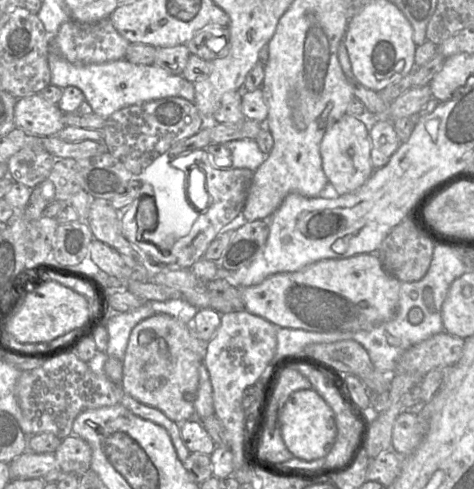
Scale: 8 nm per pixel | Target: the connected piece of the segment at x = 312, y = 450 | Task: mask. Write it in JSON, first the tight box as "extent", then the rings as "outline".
{"extent":[280,390,337,461],"outline":[[[298,390],[291,394],[284,405],[280,415],[280,432],[287,449],[298,459],[313,461],[324,458],[337,436],[335,414],[314,390]]]}

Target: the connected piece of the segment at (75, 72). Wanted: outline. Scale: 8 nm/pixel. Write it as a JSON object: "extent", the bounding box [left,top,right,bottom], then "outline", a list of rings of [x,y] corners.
{"extent":[49,47,195,120],"outline":[[[54,47],[49,53],[49,67],[51,85],[61,89],[68,86],[79,88],[85,96],[85,101],[92,107],[93,113],[105,120],[122,108],[162,98],[181,97],[190,102],[195,101],[194,83],[181,74],[170,74],[155,64],[137,65],[125,58],[102,64],[76,64],[63,58]]]}

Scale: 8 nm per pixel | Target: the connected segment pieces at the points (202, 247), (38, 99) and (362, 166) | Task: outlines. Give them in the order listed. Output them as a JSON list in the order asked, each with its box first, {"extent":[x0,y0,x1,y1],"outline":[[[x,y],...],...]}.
[{"extent":[166,149,254,268],"outline":[[[205,149],[194,150],[181,155],[171,161],[171,166],[185,172],[187,177],[192,168],[198,167],[201,169],[205,173],[206,188],[210,196],[210,206],[199,214],[188,235],[180,239],[183,250],[176,254],[176,262],[173,262],[173,265],[166,265],[191,268],[198,260],[203,258],[208,246],[223,228],[238,216],[242,216],[254,172],[249,169],[218,169],[212,164]]]},{"extent":[15,93,64,136],"outline":[[[39,93],[17,99],[15,126],[34,136],[54,136],[64,127],[64,113]]]},{"extent":[320,113,375,195],"outline":[[[346,113],[325,132],[320,144],[322,168],[328,182],[339,195],[356,191],[372,176],[375,169],[371,164],[370,153],[369,130],[355,116]]]}]

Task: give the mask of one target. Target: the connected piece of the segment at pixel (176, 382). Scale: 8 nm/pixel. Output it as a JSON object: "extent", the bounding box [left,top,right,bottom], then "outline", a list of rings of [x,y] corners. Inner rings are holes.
{"extent":[122,314,206,423],"outline":[[[167,314],[142,320],[131,331],[122,361],[123,391],[140,403],[160,410],[176,423],[195,418],[194,401],[206,343],[195,336],[192,322],[186,325]]]}

